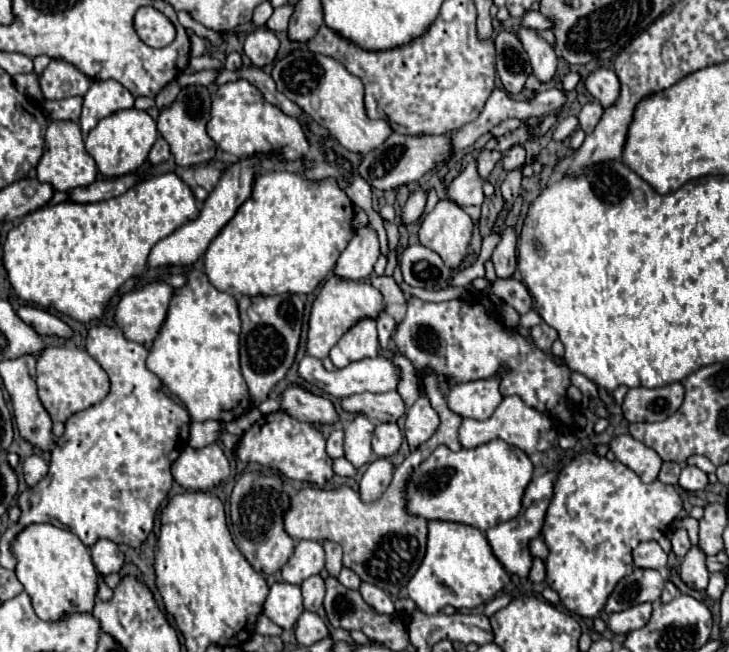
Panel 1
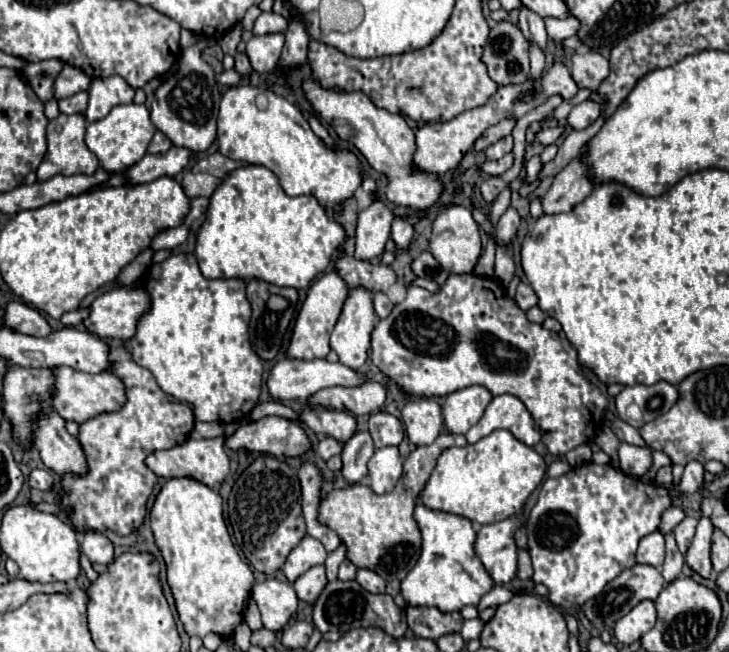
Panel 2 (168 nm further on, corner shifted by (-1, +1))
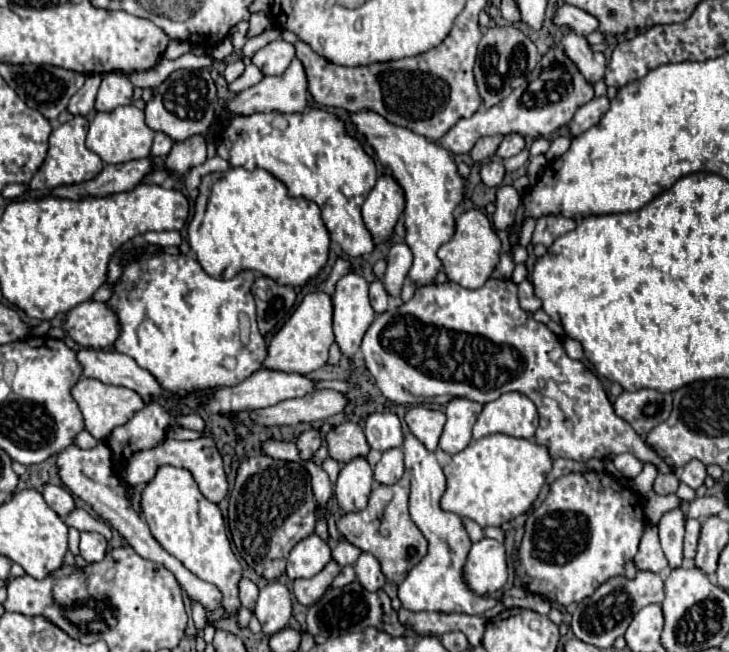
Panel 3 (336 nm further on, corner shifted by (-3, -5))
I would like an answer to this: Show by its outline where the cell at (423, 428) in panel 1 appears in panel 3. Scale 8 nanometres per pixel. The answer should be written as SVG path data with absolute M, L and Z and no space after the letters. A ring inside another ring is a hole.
M414 406L406 412L406 424L410 432L430 450L434 452L438 448L438 440L442 436L442 428L446 424L446 416L440 410Z

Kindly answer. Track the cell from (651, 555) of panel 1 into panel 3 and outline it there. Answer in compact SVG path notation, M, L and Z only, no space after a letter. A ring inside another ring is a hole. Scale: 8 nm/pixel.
M654 524L646 526L644 536L640 540L638 554L634 556L634 562L636 562L638 570L650 570L650 572L660 572L668 566L668 560L660 548L658 528Z

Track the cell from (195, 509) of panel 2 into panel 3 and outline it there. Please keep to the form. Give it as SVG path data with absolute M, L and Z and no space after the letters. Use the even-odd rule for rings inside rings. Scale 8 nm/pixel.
M162 466L142 492L142 510L160 546L178 558L194 576L214 584L222 592L222 618L236 616L240 612L238 582L244 578L242 566L232 552L220 508L202 496L192 474L184 468Z

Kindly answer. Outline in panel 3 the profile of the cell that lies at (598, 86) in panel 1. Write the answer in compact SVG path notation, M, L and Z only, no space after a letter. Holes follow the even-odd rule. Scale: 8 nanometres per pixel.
M568 32L562 38L562 46L566 50L566 56L570 56L570 60L578 66L588 84L596 84L598 80L604 78L606 58L602 52L592 52L584 36Z

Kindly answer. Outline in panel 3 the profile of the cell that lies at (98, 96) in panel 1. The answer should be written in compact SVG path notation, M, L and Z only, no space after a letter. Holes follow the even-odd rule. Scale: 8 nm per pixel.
M108 74L104 76L98 96L96 96L96 112L112 112L118 106L132 104L132 82L122 74Z

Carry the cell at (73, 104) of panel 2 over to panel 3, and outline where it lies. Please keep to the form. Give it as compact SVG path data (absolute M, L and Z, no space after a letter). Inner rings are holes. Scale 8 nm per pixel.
M88 76L84 86L70 98L68 112L86 116L94 108L94 100L96 100L96 92L100 88L100 82L102 82L102 76Z

